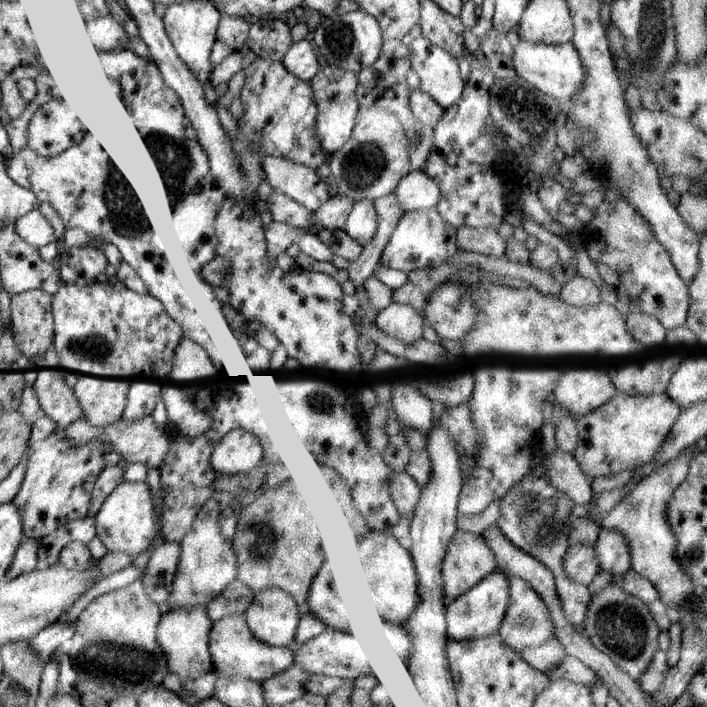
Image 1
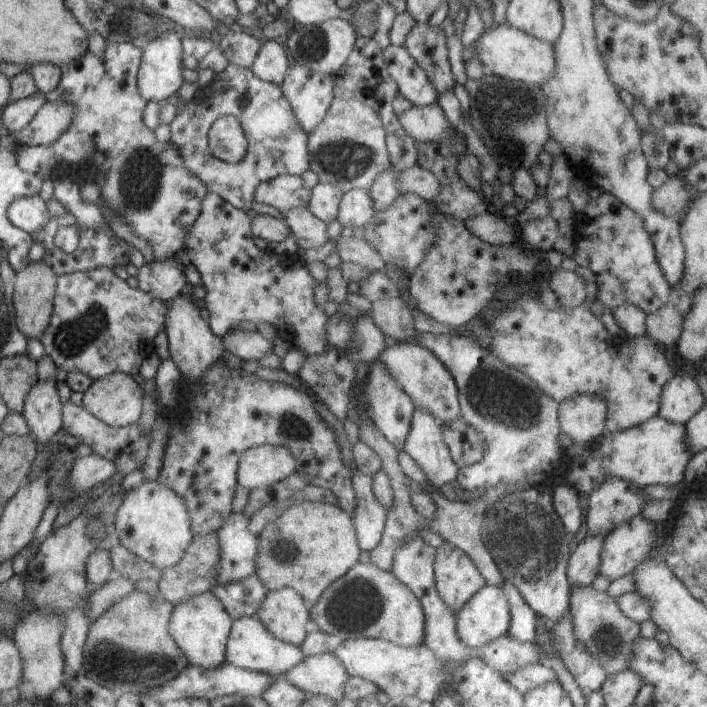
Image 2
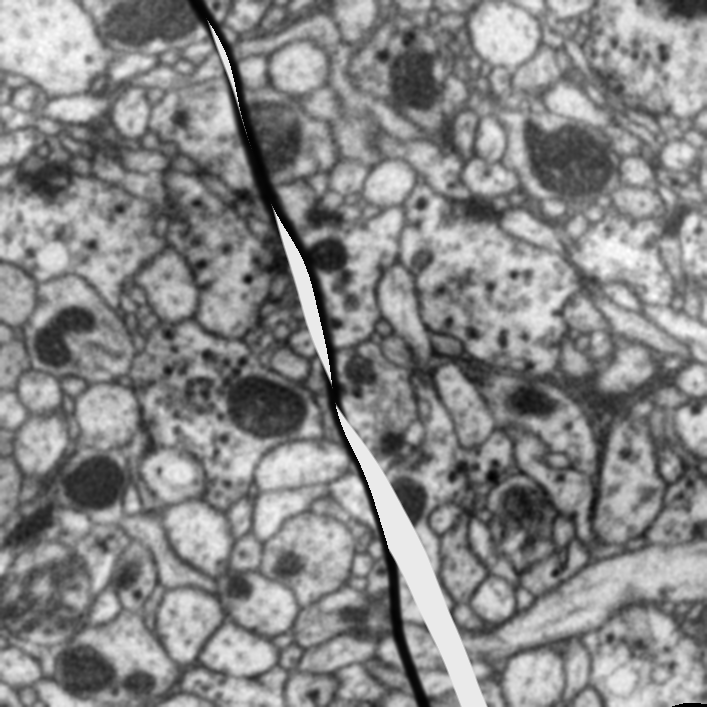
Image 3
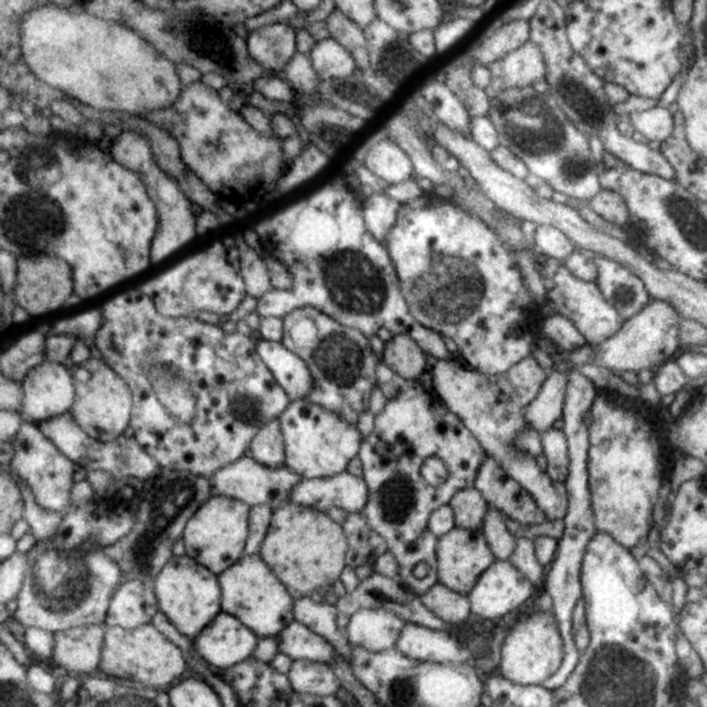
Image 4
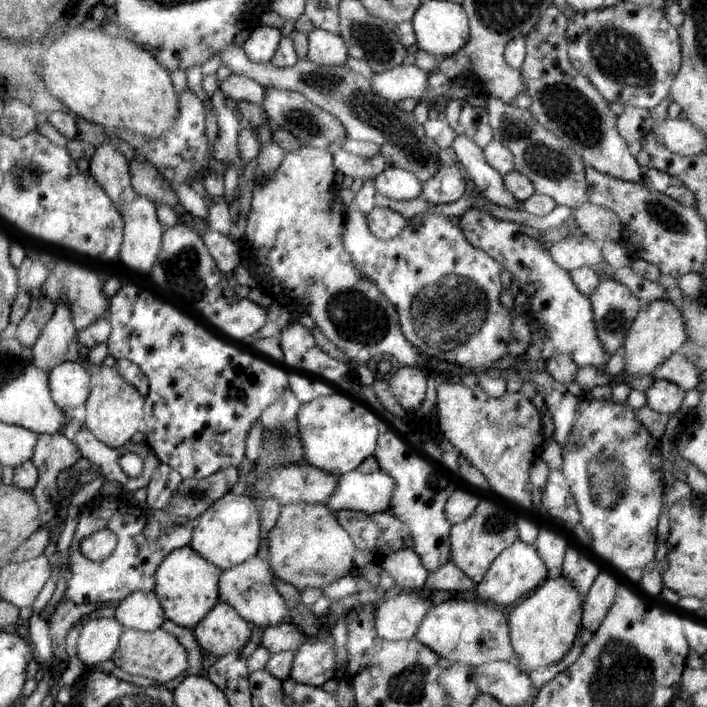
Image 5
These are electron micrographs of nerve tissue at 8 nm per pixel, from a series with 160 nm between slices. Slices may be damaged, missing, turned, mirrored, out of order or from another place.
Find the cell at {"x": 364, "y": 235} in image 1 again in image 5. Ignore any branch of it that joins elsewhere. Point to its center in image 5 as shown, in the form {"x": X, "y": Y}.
{"x": 394, "y": 183}

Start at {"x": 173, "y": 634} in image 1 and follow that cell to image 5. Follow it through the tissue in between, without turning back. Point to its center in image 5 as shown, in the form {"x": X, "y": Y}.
{"x": 188, "y": 588}

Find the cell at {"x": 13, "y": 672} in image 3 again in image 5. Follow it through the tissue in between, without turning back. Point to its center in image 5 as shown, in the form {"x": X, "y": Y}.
{"x": 98, "y": 640}

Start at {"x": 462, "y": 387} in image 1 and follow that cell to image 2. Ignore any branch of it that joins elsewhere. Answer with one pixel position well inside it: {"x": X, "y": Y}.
{"x": 419, "y": 372}

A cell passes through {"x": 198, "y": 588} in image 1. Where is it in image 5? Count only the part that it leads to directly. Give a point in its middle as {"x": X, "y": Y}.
{"x": 370, "y": 493}

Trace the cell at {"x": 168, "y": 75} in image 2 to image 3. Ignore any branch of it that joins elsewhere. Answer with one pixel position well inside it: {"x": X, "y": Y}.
{"x": 130, "y": 112}

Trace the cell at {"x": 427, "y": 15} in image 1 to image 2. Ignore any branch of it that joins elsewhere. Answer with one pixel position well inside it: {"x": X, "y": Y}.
{"x": 427, "y": 45}

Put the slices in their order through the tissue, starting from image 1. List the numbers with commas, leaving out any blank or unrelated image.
1, 2, 3, 4, 5

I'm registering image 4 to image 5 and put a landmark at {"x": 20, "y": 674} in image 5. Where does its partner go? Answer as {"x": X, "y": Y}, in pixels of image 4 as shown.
{"x": 12, "y": 676}

